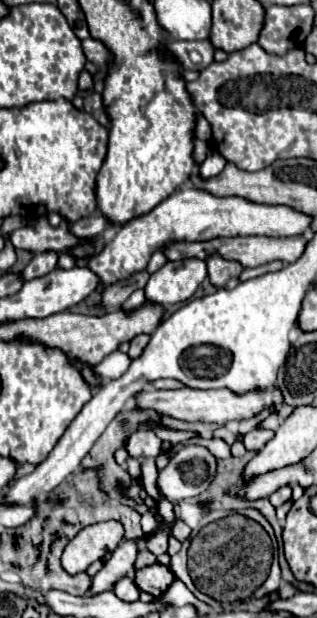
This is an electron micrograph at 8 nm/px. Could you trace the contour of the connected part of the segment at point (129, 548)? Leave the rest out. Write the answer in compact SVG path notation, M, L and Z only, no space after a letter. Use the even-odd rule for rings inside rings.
M122 540L118 548L112 552L110 560L104 562L104 568L92 578L92 588L88 590L90 596L96 596L100 592L112 590L112 586L128 576L134 570L134 560L138 554L140 540Z

